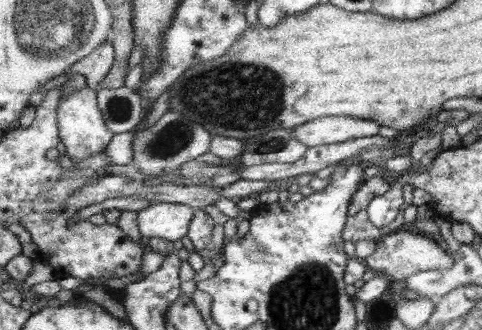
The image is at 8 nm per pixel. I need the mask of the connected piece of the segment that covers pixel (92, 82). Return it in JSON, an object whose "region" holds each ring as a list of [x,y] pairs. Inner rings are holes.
{"region":[[[112,39],[100,45],[95,53],[91,53],[83,60],[76,62],[68,68],[64,74],[82,75],[86,77],[87,88],[97,91],[100,83],[111,73],[111,67],[115,63],[115,47]]]}

